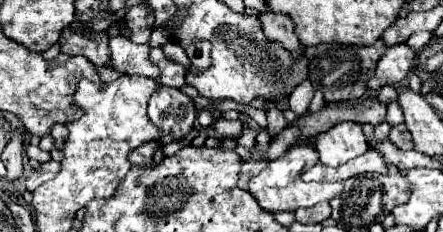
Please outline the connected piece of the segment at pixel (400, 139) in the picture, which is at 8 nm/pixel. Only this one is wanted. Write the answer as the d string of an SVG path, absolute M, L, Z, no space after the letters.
M403 123L403 125L393 127L393 129L391 129L391 133L389 133L389 139L391 139L399 149L409 150L414 148L412 135L407 127L405 127L405 123Z

